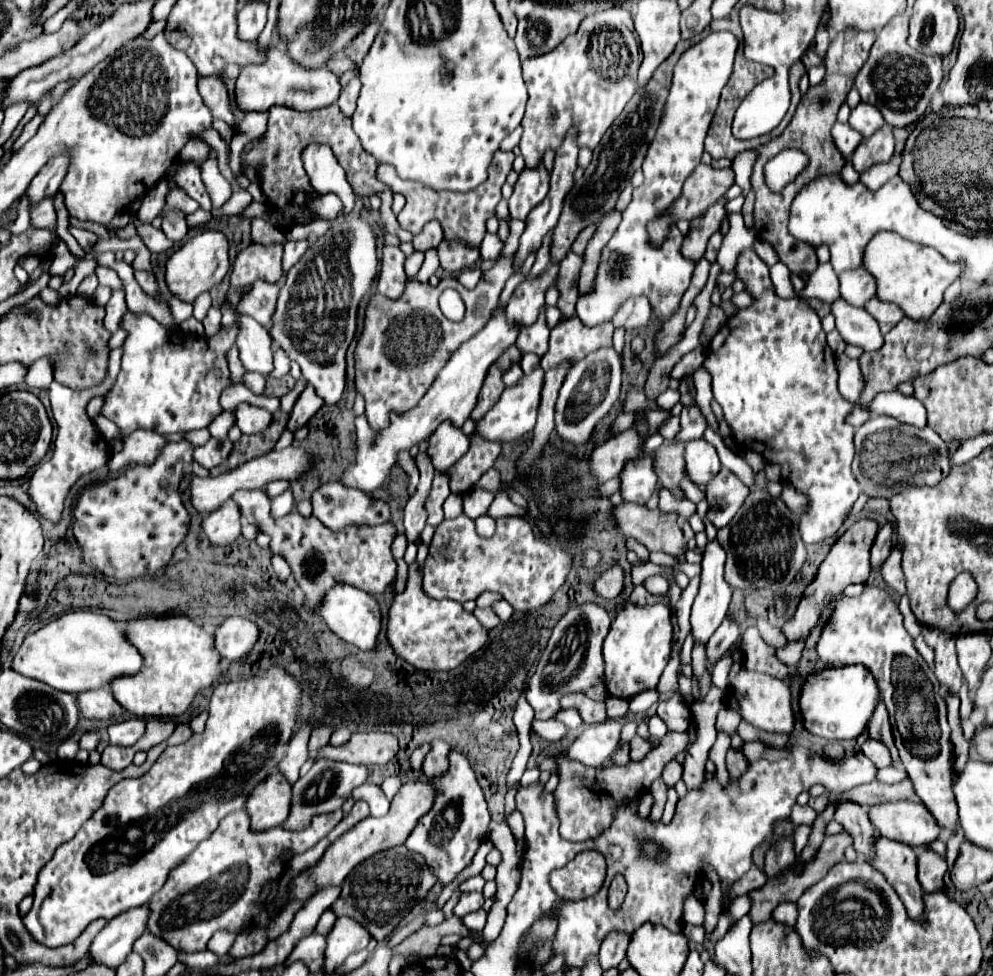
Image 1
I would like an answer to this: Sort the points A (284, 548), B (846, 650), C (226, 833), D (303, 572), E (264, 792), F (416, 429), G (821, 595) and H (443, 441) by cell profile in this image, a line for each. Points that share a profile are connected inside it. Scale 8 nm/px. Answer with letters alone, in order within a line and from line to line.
A D
B
C
E
F
G
H

